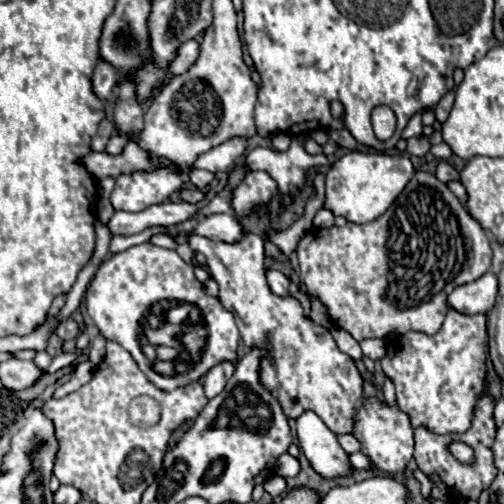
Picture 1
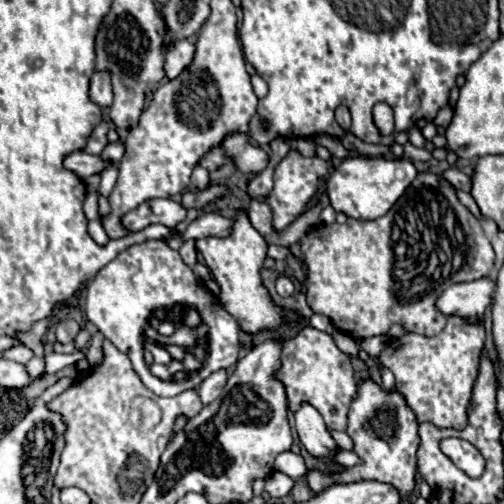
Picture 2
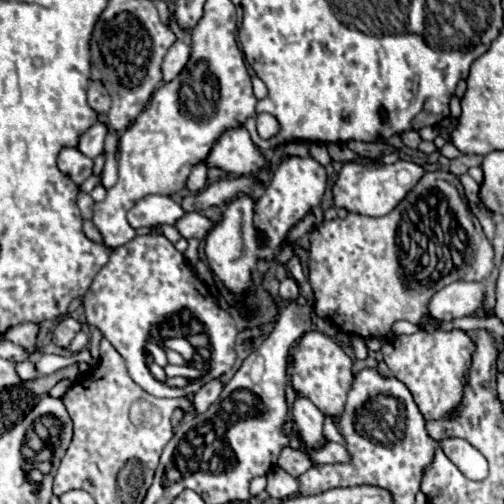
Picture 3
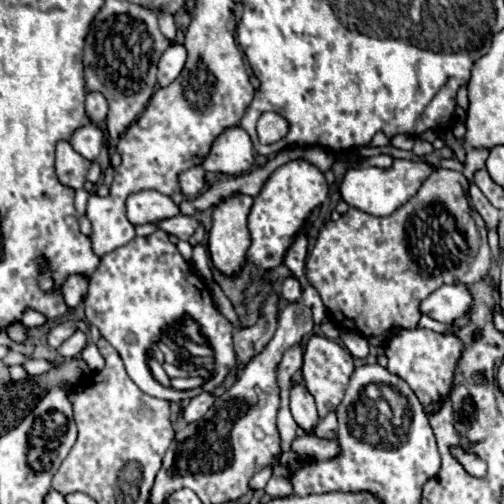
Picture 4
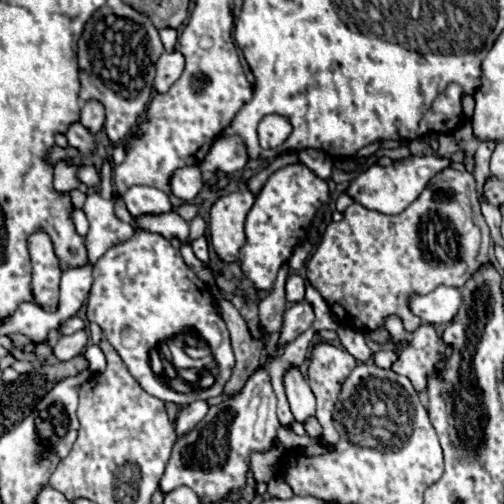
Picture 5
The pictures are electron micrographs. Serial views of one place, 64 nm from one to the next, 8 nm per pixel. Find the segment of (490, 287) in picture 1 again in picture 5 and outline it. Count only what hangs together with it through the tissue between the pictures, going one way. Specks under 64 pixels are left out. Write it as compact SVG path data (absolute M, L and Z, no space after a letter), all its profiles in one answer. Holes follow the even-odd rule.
M438 286L430 294L416 294L408 298L412 314L416 314L426 324L446 324L450 322L462 304L458 288Z

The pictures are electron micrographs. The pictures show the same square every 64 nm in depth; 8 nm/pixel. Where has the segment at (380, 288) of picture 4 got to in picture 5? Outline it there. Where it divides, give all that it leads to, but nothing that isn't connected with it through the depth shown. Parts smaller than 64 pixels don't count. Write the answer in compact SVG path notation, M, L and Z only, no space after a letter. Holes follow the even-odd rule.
M446 168L444 172L436 174L422 196L418 196L404 212L400 214L382 214L376 210L368 210L362 204L354 202L348 206L344 212L344 220L332 222L324 238L306 264L308 270L308 282L322 294L322 298L328 302L330 310L334 312L336 320L344 326L368 326L378 328L382 326L384 318L388 314L398 314L404 322L404 328L408 332L414 332L420 322L418 318L408 310L408 296L412 294L428 294L436 286L446 284L446 286L462 286L472 272L476 264L480 248L480 230L472 222L472 208L468 200L468 182L466 176L454 168ZM434 266L434 270L432 270ZM338 304L344 308L344 312L338 312Z

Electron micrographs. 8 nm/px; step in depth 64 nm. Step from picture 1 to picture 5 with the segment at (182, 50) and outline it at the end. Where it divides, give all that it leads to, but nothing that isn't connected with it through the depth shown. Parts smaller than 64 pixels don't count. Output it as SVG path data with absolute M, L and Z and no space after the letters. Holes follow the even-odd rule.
M180 52L172 54L162 54L160 60L156 62L156 78L154 78L154 90L164 94L168 88L180 78L184 70L184 56Z

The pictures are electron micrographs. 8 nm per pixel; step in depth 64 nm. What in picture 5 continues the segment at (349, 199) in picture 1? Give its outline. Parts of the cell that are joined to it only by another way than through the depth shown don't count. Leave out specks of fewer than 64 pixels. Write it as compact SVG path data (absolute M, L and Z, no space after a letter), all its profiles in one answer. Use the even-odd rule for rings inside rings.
M438 154L408 156L408 158L392 162L390 166L374 164L358 174L358 178L348 188L348 194L354 198L354 202L360 202L362 206L370 210L378 210L384 214L400 214L406 206L410 206L420 196L420 192L426 188L430 178L446 170L450 164L452 164L450 158L444 158Z

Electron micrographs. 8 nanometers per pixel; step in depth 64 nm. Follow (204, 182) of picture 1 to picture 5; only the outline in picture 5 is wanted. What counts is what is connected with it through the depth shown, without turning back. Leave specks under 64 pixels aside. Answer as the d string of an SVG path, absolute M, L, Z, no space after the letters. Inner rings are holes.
M186 166L186 168L178 168L172 174L170 180L170 192L182 200L182 202L192 202L194 196L200 192L202 188L202 176L200 176L200 168L198 166Z

